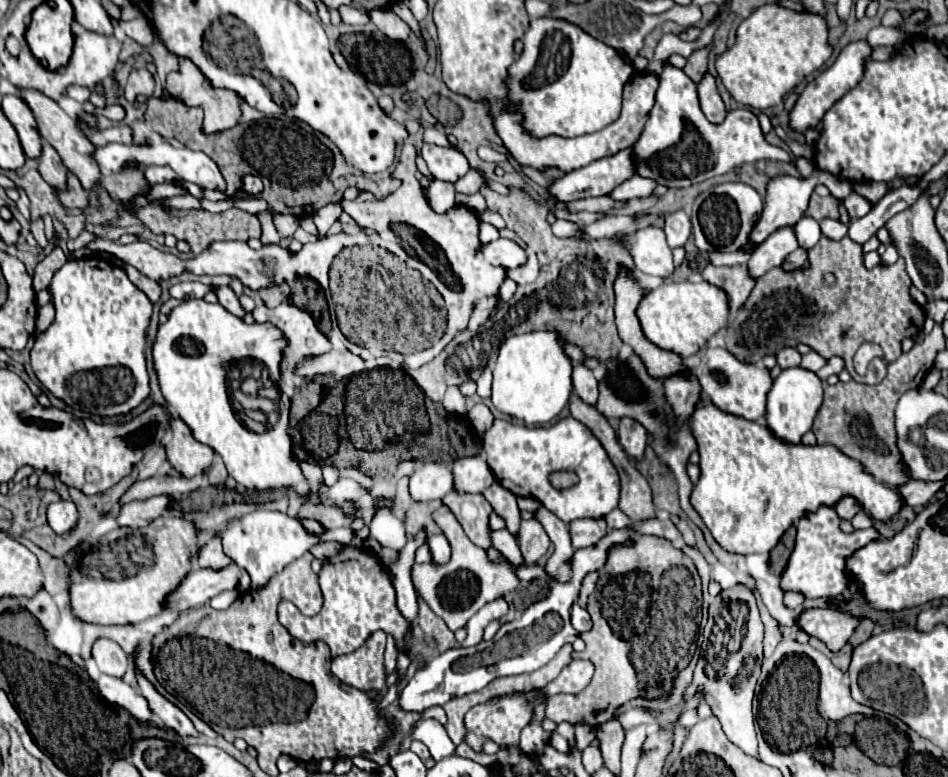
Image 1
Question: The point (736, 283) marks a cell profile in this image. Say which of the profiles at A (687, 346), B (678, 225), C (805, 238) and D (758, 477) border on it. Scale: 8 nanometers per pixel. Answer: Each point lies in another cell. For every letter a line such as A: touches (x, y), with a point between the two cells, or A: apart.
A: touches (722, 292)
B: apart
C: apart
D: apart

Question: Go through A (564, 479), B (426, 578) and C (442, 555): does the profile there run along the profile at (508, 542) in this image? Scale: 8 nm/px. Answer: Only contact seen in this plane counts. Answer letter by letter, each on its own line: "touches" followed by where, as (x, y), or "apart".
A: apart
B: touches (511, 561)
C: apart

